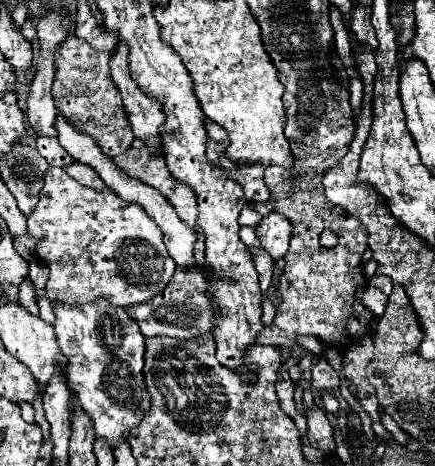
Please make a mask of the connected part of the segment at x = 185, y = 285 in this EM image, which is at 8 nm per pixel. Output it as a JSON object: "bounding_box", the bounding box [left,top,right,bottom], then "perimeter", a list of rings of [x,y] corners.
{"bounding_box":[132,268,212,340],"perimeter":[[[176,268],[176,274],[172,276],[164,292],[142,304],[136,304],[132,308],[132,318],[138,322],[144,336],[172,336],[172,338],[188,340],[192,336],[210,332],[212,304],[208,300],[206,288],[208,288],[208,280],[200,268],[194,270]]]}

